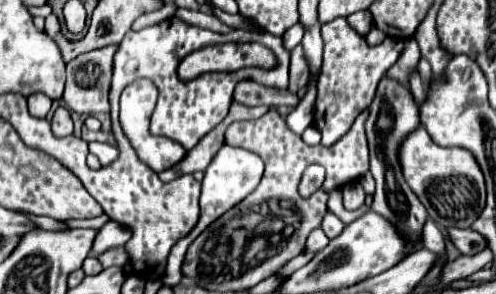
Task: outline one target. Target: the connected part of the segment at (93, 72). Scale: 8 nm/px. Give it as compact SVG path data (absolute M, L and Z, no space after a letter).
M99 49L83 53L67 63L63 101L77 113L109 113L109 83L113 57L99 57Z

